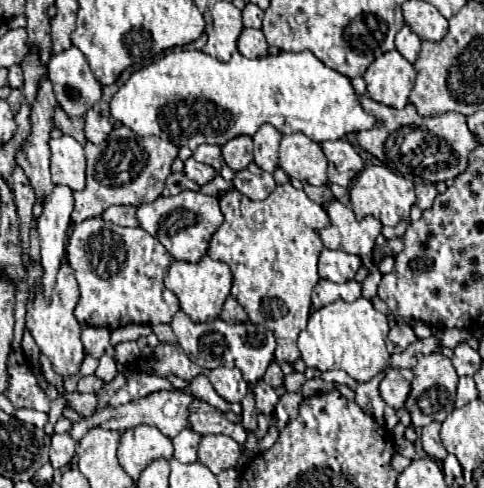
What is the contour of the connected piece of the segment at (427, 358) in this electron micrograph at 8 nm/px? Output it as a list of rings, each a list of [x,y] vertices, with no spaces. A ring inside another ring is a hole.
[[[435,351],[431,355],[423,355],[419,363],[413,369],[415,377],[411,383],[411,393],[405,401],[405,409],[411,415],[411,421],[415,429],[421,429],[429,425],[431,421],[443,423],[445,417],[455,409],[455,389],[457,389],[457,371],[451,365],[451,359],[447,359],[441,351]]]

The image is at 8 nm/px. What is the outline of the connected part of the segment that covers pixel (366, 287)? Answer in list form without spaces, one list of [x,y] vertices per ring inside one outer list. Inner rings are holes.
[[[369,273],[369,277],[367,277],[365,283],[363,283],[363,297],[365,297],[365,299],[373,299],[373,297],[377,295],[377,285],[379,285],[379,281],[381,281],[381,275],[373,277],[373,273]]]

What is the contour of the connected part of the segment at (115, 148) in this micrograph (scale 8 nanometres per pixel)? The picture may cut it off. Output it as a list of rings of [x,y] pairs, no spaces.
[[[115,127],[109,137],[99,143],[85,143],[87,157],[87,187],[75,191],[75,209],[71,215],[73,223],[81,223],[89,217],[99,217],[103,209],[111,205],[143,205],[155,201],[163,187],[165,179],[171,175],[171,165],[177,159],[179,147],[163,141],[161,137],[141,137],[129,127]]]

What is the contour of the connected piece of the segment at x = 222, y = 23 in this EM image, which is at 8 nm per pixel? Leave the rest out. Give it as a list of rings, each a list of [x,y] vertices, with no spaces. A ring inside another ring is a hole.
[[[217,1],[211,7],[211,17],[213,17],[215,41],[207,43],[203,51],[219,61],[229,61],[233,51],[237,51],[237,39],[239,39],[239,33],[243,31],[241,11],[233,3]]]

